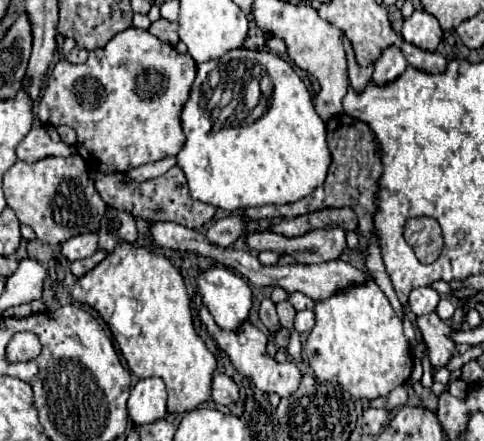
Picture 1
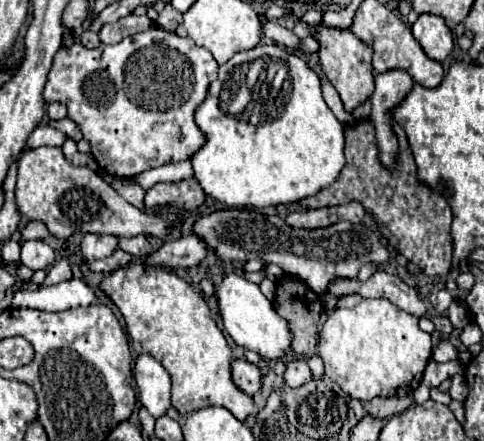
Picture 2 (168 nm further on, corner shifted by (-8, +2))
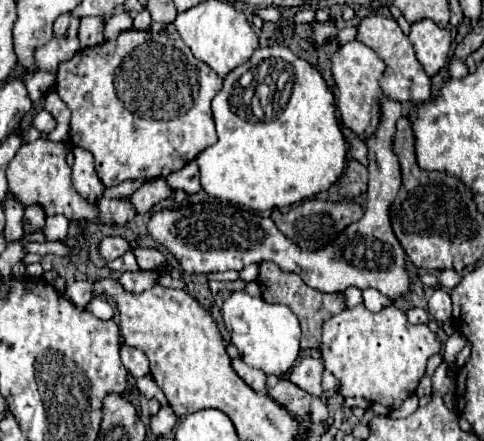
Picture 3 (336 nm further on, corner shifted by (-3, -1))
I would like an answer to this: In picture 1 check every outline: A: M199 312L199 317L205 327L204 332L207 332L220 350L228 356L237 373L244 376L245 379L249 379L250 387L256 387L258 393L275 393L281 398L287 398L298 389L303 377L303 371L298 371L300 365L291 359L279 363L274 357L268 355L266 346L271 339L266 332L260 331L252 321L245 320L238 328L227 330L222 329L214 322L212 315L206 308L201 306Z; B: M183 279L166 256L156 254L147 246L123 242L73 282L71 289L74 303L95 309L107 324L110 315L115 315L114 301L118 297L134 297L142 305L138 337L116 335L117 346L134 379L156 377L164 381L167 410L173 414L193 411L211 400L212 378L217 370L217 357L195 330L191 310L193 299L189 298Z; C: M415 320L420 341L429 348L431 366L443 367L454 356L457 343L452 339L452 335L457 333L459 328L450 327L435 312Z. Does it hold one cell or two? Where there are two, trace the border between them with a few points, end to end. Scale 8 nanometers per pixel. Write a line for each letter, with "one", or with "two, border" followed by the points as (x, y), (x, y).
A: one
B: one
C: one

